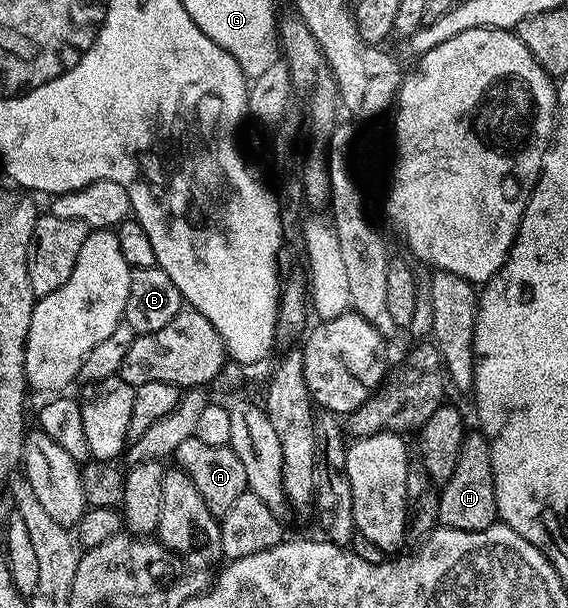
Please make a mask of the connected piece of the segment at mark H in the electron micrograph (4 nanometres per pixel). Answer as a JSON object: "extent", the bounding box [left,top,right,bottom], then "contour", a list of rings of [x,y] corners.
{"extent":[438,433,497,532],"contour":[[[464,433],[461,452],[457,456],[457,468],[453,468],[453,476],[449,476],[449,480],[438,491],[438,525],[448,530],[481,532],[497,522],[491,444],[482,433],[474,433]]]}

